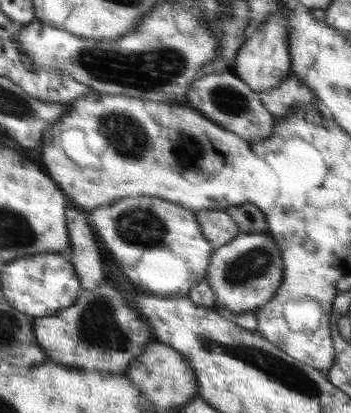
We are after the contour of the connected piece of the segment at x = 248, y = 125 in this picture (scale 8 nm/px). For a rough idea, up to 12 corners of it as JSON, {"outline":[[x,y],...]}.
{"outline":[[231,73],[203,75],[186,104],[261,141],[277,118]]}

